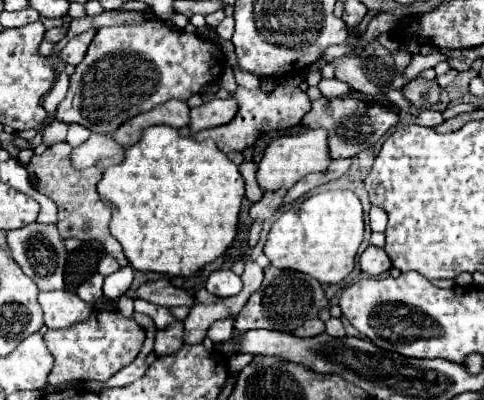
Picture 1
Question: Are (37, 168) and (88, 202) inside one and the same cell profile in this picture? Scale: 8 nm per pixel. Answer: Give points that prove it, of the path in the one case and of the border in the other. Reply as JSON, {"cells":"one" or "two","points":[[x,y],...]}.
{"cells":"one","points":[[78,198]]}

